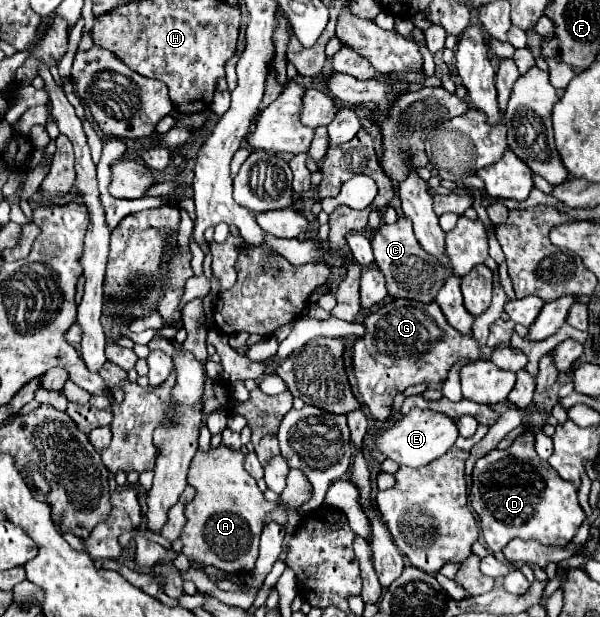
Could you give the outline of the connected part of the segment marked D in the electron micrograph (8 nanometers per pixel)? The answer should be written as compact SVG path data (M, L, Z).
M527 431L507 451L491 451L475 463L471 505L481 521L487 547L493 553L515 537L541 537L543 545L565 547L583 523L583 509L577 503L575 485L561 479L553 469L541 469L535 451L535 437Z

